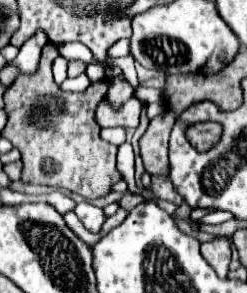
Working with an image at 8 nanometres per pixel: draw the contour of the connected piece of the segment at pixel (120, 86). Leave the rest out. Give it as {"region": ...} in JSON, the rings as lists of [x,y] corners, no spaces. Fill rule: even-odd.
{"region":[[[123,74],[115,76],[115,78],[107,78],[109,82],[109,92],[107,92],[107,98],[113,102],[113,106],[121,106],[127,98],[133,96],[133,86],[125,80]]]}

